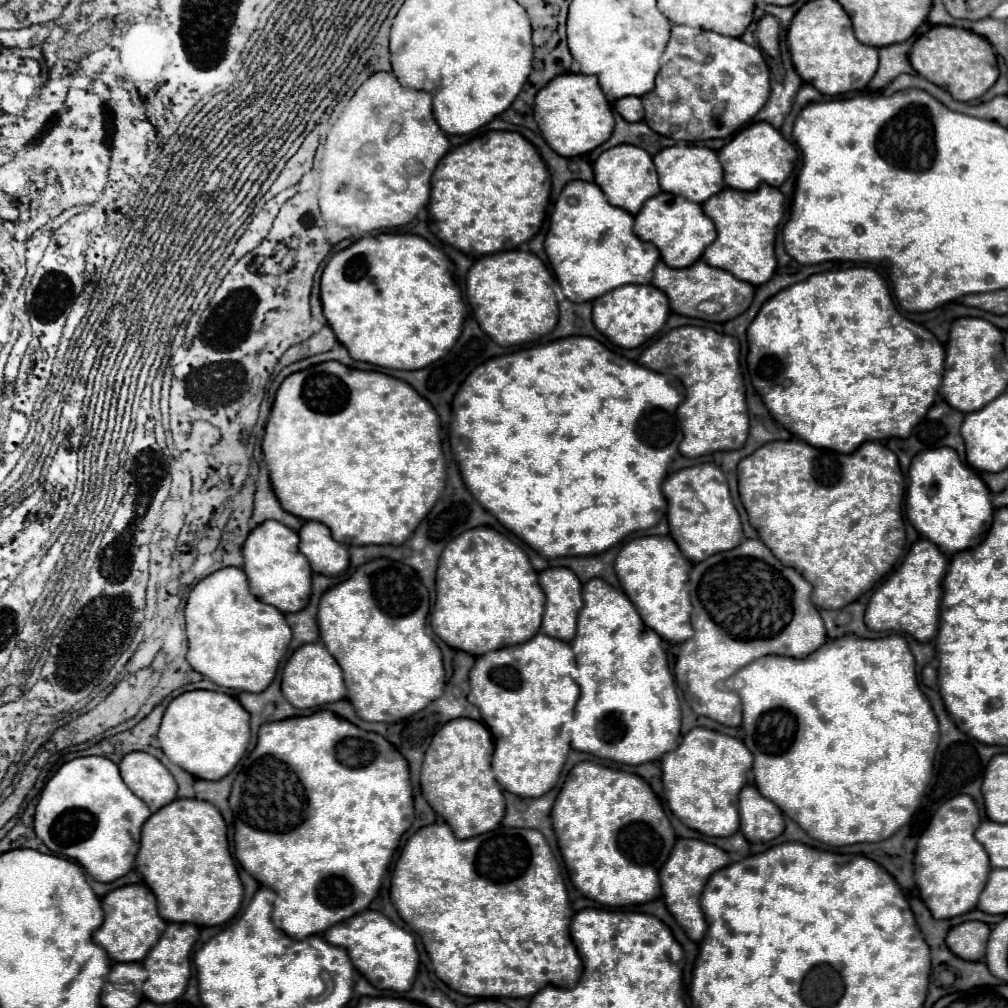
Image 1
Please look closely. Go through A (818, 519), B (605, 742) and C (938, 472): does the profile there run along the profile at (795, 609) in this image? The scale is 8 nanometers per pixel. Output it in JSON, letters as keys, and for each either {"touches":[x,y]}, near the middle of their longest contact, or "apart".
{"A":{"touches":[793,569]},"B":{"touches":[674,680]},"C":"apart"}

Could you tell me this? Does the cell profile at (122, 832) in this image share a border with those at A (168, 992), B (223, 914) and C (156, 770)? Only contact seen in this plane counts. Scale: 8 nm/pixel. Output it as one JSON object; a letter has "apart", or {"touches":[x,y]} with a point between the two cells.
{"A":"apart","B":{"touches":[140,839]},"C":{"touches":[133,791]}}

